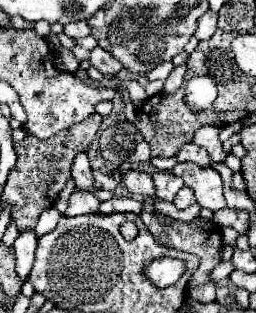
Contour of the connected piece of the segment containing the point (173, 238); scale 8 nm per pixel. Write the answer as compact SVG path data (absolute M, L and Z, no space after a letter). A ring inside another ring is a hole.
M144 201L144 211L140 215L142 223L146 225L146 229L150 231L150 235L164 247L172 247L172 249L178 249L178 251L186 251L186 253L194 253L200 257L200 267L198 271L192 275L190 279L190 285L188 289L196 287L196 285L202 285L202 283L208 283L210 281L210 271L220 263L220 249L222 249L222 233L220 229L212 223L212 221L204 221L204 219L192 219L188 223L182 223L182 221L174 221L172 225L160 225L156 215L152 213L154 211L154 203L152 201Z

